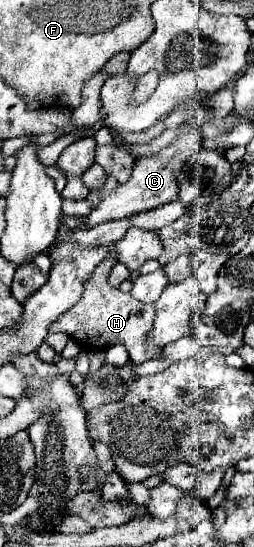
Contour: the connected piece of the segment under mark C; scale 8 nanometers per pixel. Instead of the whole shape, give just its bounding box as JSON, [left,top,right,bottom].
[79,127,203,227]

